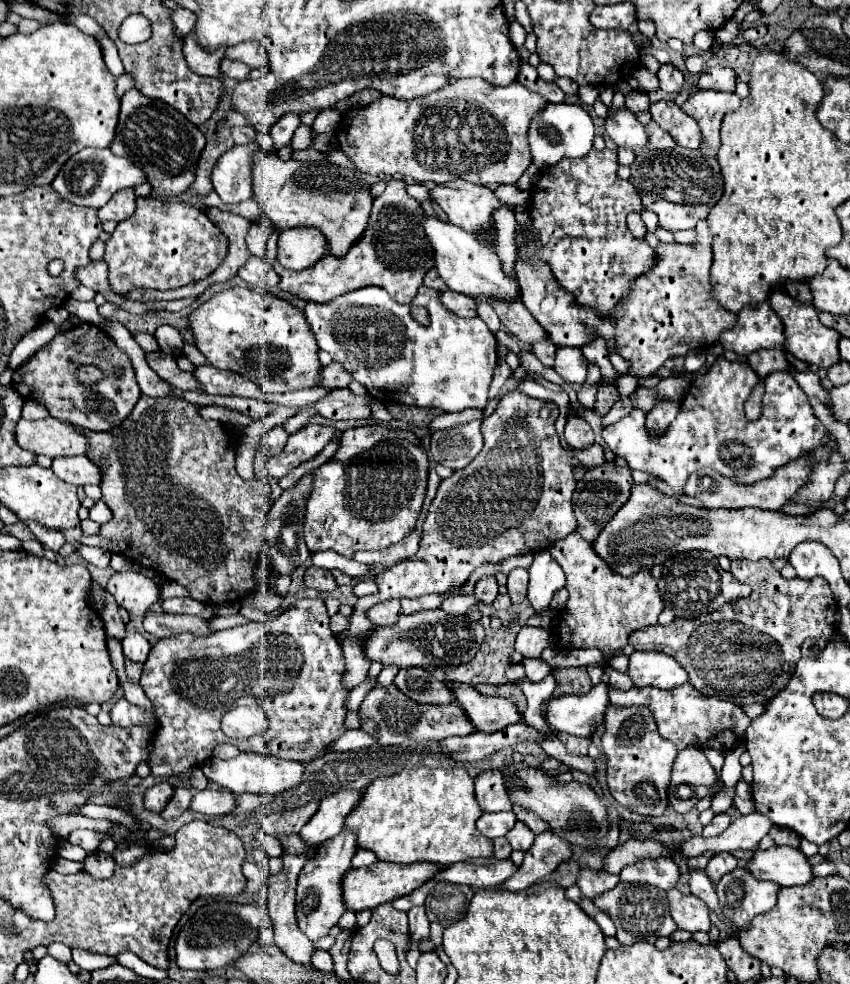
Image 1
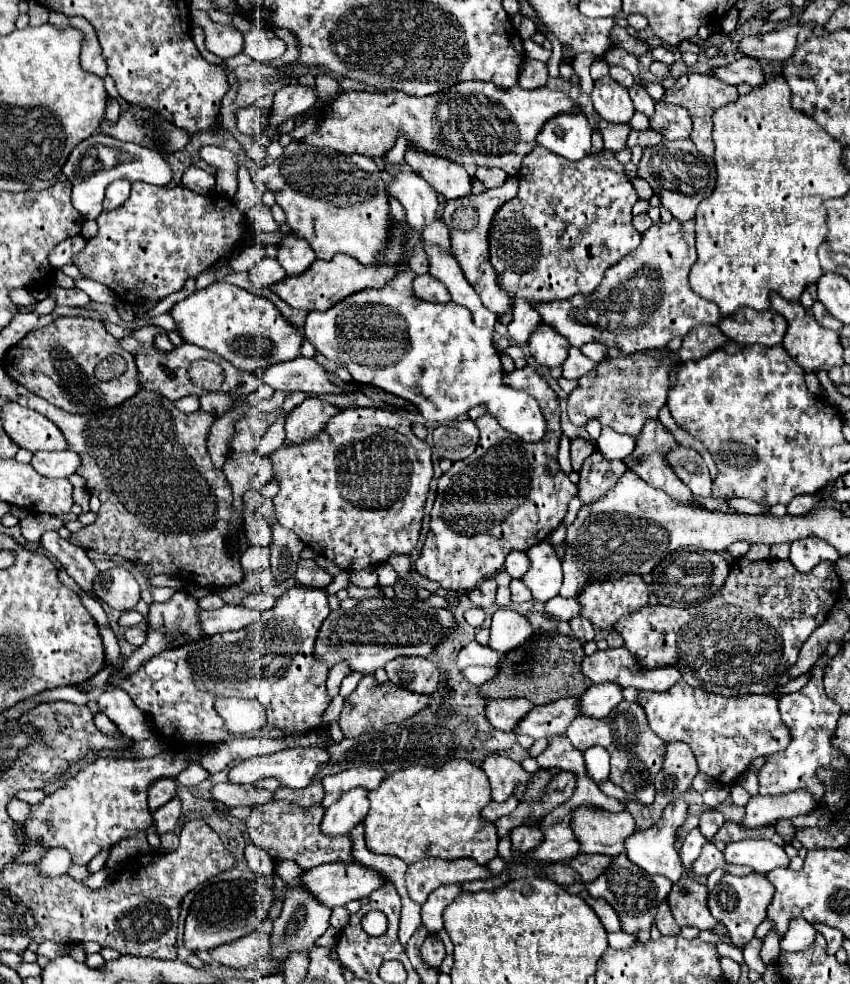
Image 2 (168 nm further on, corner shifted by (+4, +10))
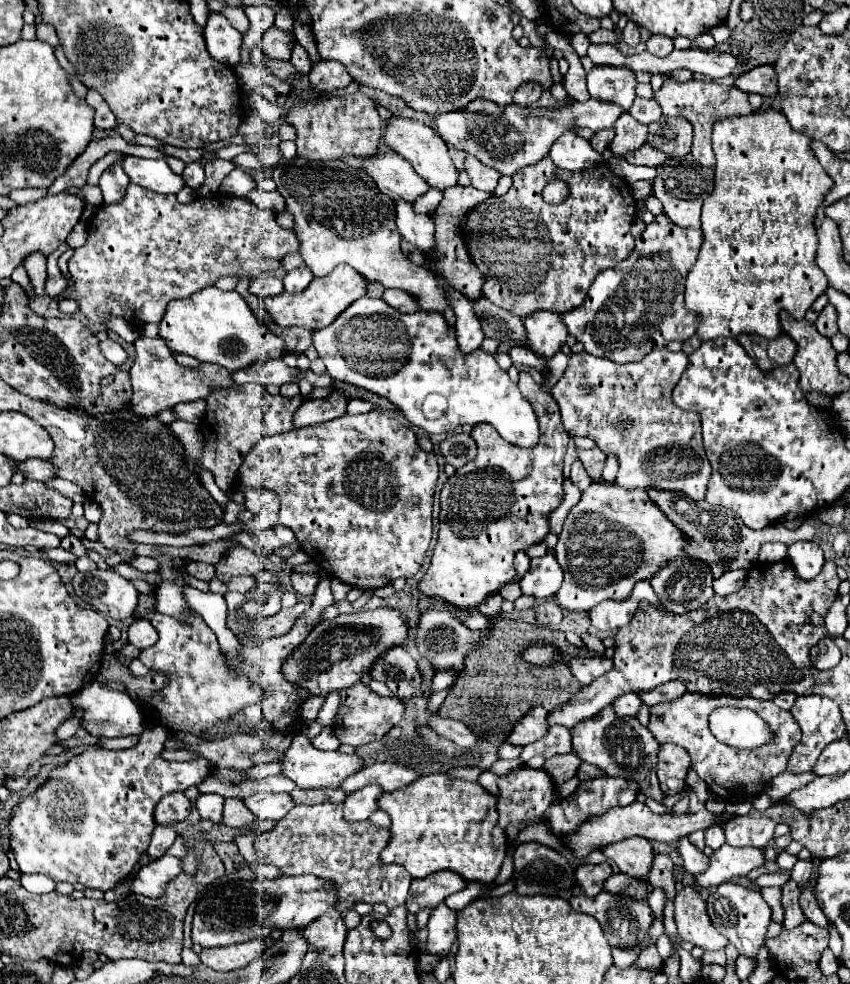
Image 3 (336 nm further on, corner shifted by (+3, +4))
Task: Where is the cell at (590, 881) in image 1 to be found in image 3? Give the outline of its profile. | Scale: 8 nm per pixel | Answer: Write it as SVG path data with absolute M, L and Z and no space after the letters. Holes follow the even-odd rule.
M603 862L603 864L583 864L583 866L577 868L575 878L577 878L577 884L581 886L581 890L587 896L597 896L603 890L603 884L611 874L613 874L613 868L607 862Z

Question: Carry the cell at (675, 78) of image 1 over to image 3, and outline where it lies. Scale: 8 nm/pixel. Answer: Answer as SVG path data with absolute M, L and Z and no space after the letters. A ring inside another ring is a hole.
M657 34L657 36L651 36L647 40L647 52L655 54L655 56L669 56L671 50L673 50L673 42L667 36Z

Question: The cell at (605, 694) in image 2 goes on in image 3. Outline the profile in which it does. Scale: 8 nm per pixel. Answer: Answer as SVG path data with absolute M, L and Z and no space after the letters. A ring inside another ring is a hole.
M633 692L625 694L625 696L619 696L615 702L613 702L613 708L615 708L615 714L617 716L637 716L639 708L643 706L641 698Z

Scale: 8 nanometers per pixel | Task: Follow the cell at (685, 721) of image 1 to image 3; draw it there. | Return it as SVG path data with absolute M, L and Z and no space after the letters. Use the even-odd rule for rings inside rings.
M685 692L679 700L653 706L651 708L649 730L653 732L653 736L657 738L659 744L671 742L671 744L683 746L691 756L691 766L705 780L709 790L715 796L719 796L719 798L723 798L727 802L751 800L751 798L761 796L761 792L765 790L765 784L769 784L777 774L785 772L787 762L789 762L789 757L791 756L791 750L802 738L801 728L793 720L793 714L787 712L787 710L781 710L775 702L757 700L757 698L751 698L751 696L745 696L745 698L737 698L737 696L705 696L705 694L699 694L699 692ZM723 704L749 708L749 710L757 712L763 720L769 720L771 728L775 728L775 732L777 732L775 740L771 744L755 748L755 750L731 748L731 746L723 746L721 742L717 742L717 738L709 732L707 716L715 708L719 708Z

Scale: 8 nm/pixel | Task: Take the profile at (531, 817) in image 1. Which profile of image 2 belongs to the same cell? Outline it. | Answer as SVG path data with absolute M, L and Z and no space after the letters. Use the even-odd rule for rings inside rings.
M490 754L482 762L482 770L490 780L492 800L504 802L510 796L516 796L522 802L524 790L528 788L528 778L532 778L532 774L526 772L520 762L514 762L500 754Z

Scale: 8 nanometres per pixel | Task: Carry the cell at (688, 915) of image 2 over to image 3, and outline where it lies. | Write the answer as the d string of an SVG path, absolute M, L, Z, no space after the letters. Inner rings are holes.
M683 888L675 896L675 922L679 928L681 940L691 942L703 950L723 950L729 940L721 936L705 910L705 902L701 900L695 888Z

